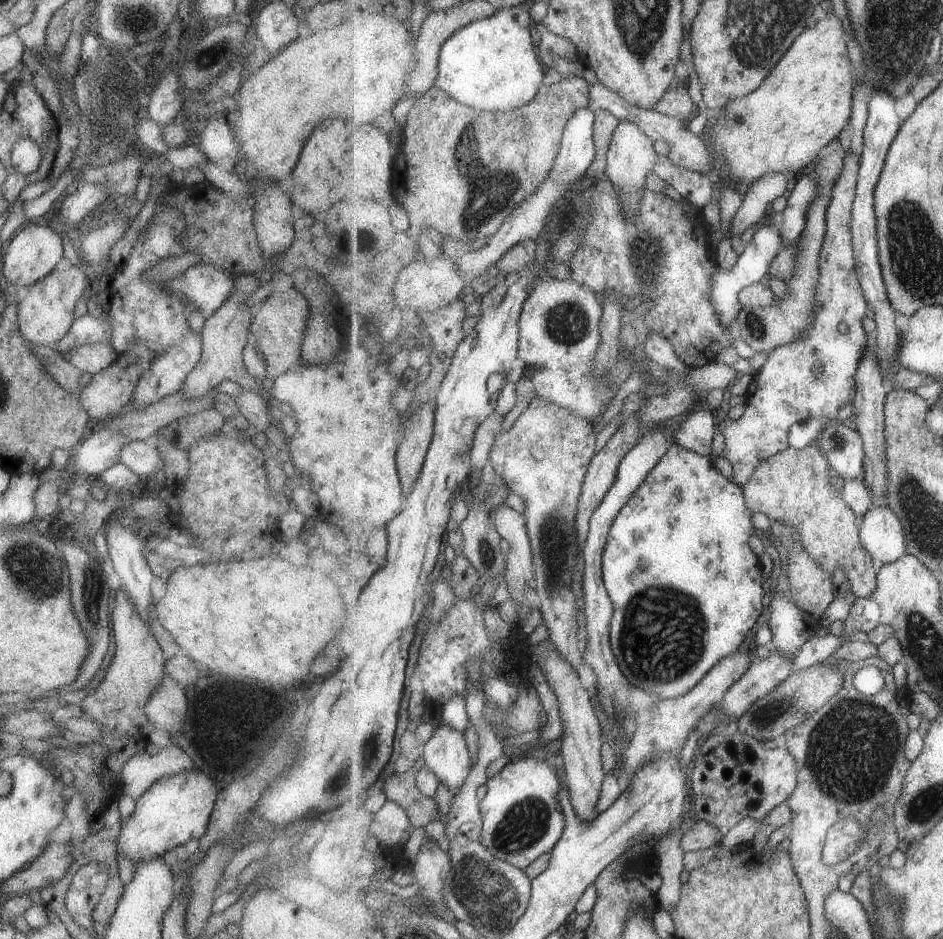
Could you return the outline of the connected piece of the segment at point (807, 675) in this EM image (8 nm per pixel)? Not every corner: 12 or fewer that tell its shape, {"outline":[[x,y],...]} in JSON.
{"outline":[[832,664],[791,674],[737,720],[762,742],[784,735],[839,692]]}

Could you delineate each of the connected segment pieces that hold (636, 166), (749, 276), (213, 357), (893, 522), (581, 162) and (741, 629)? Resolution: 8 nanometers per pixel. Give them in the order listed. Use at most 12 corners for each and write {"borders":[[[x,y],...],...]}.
{"borders":[[[631,119],[615,129],[605,168],[624,194],[624,217],[650,172],[681,178]],[[763,224],[732,269],[712,278],[712,301],[735,327],[740,290],[766,280],[784,248],[781,228]],[[234,275],[204,320],[202,351],[179,390],[198,397],[221,380],[257,394],[244,367],[256,275]],[[887,504],[861,521],[865,548],[883,565],[909,553],[900,517]],[[579,109],[552,171],[478,251],[456,258],[470,281],[542,235],[555,201],[595,160],[596,112]],[[676,443],[614,520],[631,685],[690,693],[765,608],[744,488]]]}

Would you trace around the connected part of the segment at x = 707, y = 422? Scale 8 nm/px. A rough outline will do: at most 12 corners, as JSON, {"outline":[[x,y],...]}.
{"outline":[[712,410],[691,414],[676,433],[685,446],[713,448]]}

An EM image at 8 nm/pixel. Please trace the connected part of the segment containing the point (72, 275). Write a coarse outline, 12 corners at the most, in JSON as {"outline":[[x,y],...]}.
{"outline":[[84,266],[53,270],[17,303],[23,340],[53,346],[87,294]]}

